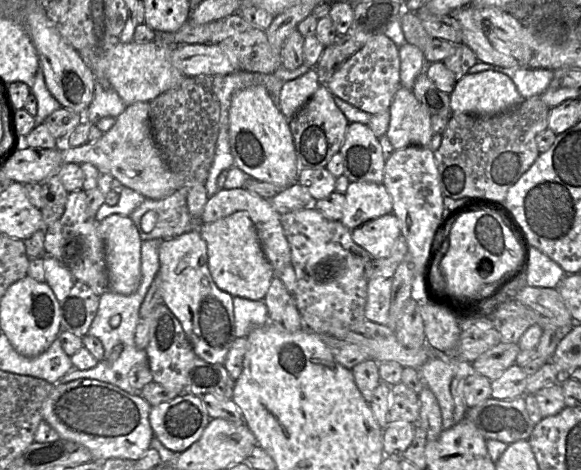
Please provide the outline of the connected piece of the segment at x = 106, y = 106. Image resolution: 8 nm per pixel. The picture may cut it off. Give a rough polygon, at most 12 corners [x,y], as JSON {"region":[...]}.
{"region":[[96,81],[84,120],[119,116],[126,103],[112,88]]}

